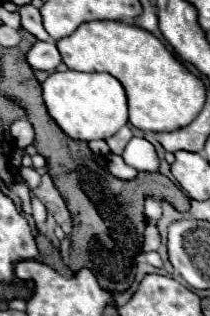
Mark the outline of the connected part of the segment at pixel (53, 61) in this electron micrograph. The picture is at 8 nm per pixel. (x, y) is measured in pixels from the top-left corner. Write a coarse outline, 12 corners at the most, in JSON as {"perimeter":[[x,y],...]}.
{"perimeter":[[34,43],[26,53],[32,71],[52,71],[62,63],[56,45]]}

